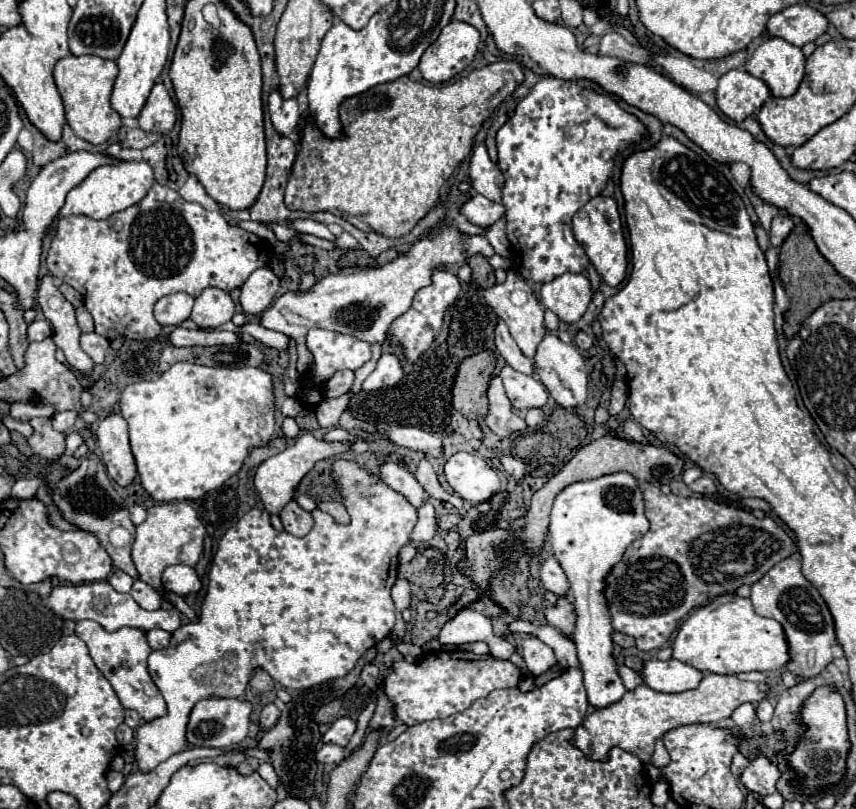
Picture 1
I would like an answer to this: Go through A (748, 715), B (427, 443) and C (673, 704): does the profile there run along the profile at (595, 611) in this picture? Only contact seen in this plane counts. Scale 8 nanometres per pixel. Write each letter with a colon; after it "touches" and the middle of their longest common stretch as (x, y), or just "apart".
A: apart
B: apart
C: touches (613, 703)

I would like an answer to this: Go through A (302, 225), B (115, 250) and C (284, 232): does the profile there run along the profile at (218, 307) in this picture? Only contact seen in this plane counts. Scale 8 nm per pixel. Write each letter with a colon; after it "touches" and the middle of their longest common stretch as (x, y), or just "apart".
A: apart
B: touches (211, 287)
C: apart

